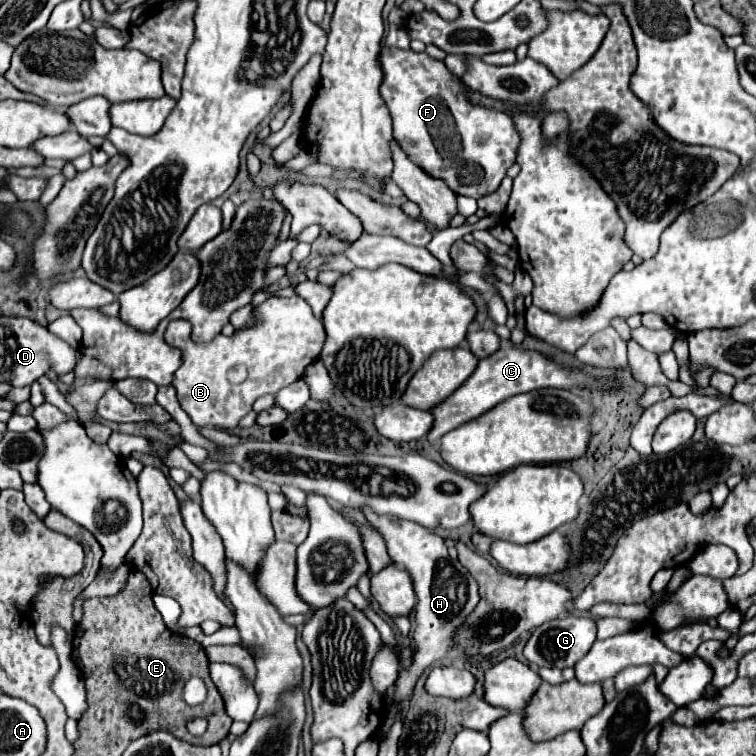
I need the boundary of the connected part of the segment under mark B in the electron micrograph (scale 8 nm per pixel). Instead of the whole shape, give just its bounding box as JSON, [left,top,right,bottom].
[172,297,326,429]

